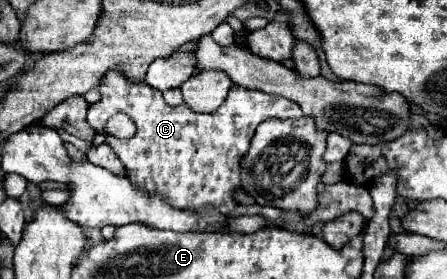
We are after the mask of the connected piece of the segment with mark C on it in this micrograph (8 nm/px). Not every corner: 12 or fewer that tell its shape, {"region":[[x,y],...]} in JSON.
{"region":[[109,72],[89,106],[133,184],[177,208],[231,214],[239,160],[267,118],[295,102],[233,86],[199,114]]}

